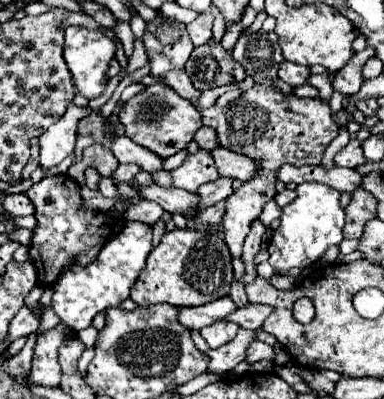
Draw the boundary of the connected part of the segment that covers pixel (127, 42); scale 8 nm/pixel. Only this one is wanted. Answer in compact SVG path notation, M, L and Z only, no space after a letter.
M118 21L118 23L120 23L120 25L118 25L114 31L116 31L116 35L120 37L120 41L122 41L122 45L124 45L126 57L130 57L132 51L134 51L134 33L132 33L132 29L130 29L128 23L124 23L124 21Z

